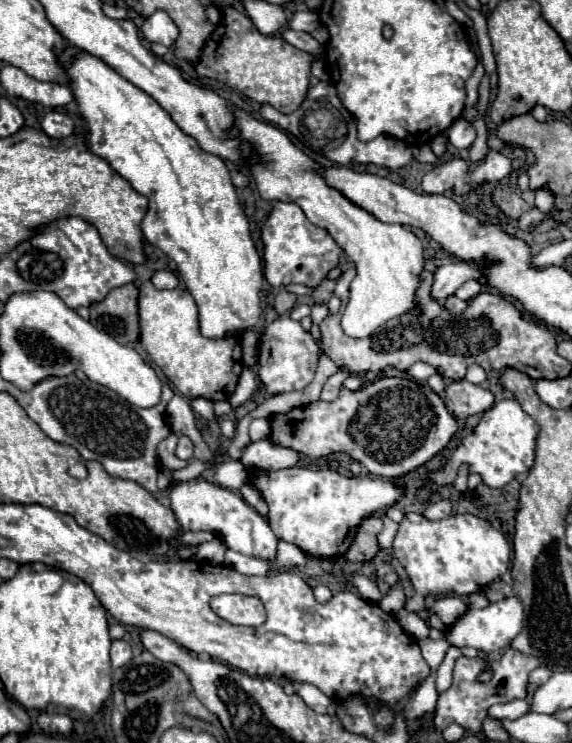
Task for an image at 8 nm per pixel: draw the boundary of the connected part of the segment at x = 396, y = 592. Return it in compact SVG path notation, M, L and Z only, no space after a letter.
M397 582L395 586L389 588L389 592L379 600L379 606L383 610L387 610L389 614L397 614L405 604L405 592L403 592L403 586L401 582Z

